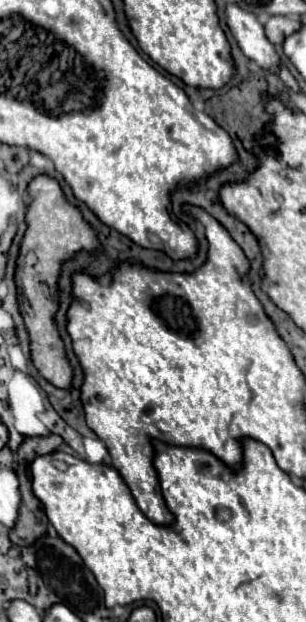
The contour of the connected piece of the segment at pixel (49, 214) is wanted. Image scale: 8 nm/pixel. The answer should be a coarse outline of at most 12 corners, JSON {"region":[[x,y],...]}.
{"region":[[55,178],[27,192],[17,260],[23,318],[39,374],[69,388],[57,330],[65,260],[101,248]]}

